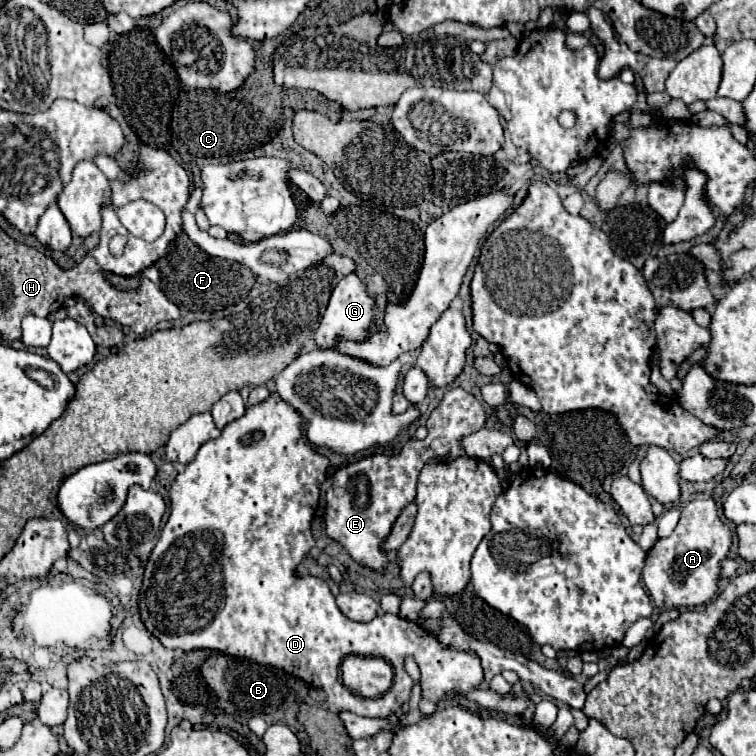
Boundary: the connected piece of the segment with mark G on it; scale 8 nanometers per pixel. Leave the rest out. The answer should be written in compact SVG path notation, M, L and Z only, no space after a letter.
M351 272L351 274L343 276L339 280L339 284L335 286L335 290L331 292L327 310L315 332L315 344L319 348L327 350L327 348L337 346L337 338L351 340L351 342L363 342L371 336L373 326L375 326L375 298L367 292L365 282L355 272Z

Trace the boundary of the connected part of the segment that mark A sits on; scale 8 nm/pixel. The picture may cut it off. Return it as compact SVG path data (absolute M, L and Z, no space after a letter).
M713 498L689 502L671 536L659 538L649 550L643 584L659 608L697 608L717 596L721 564L733 546L733 530L721 520L719 510L721 504Z

